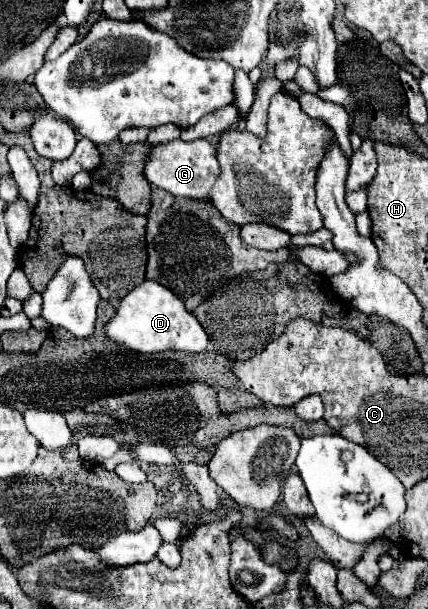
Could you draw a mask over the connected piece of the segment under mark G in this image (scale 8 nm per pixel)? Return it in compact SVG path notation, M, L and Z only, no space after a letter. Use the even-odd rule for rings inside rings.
M174 139L170 143L152 145L144 165L144 177L148 179L150 185L160 187L172 195L182 195L190 199L206 199L208 191L218 179L218 173L220 167L216 161L216 147L212 147L206 139L196 139L190 143Z

